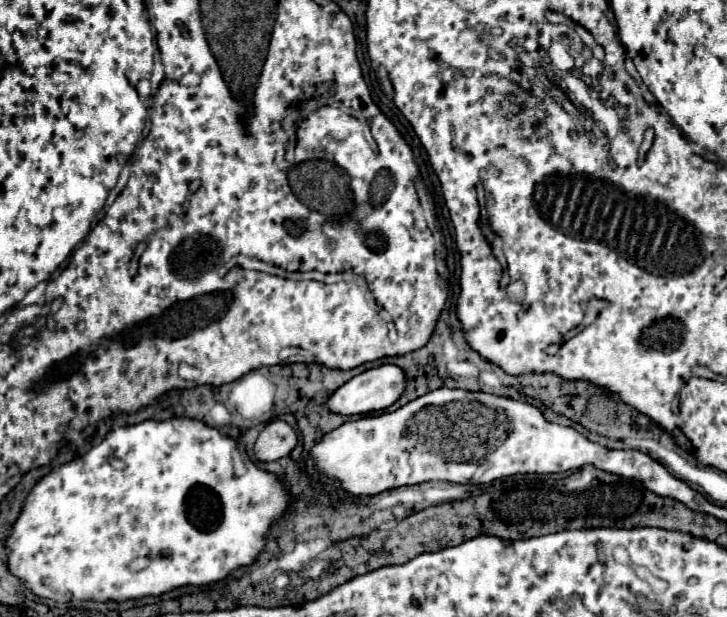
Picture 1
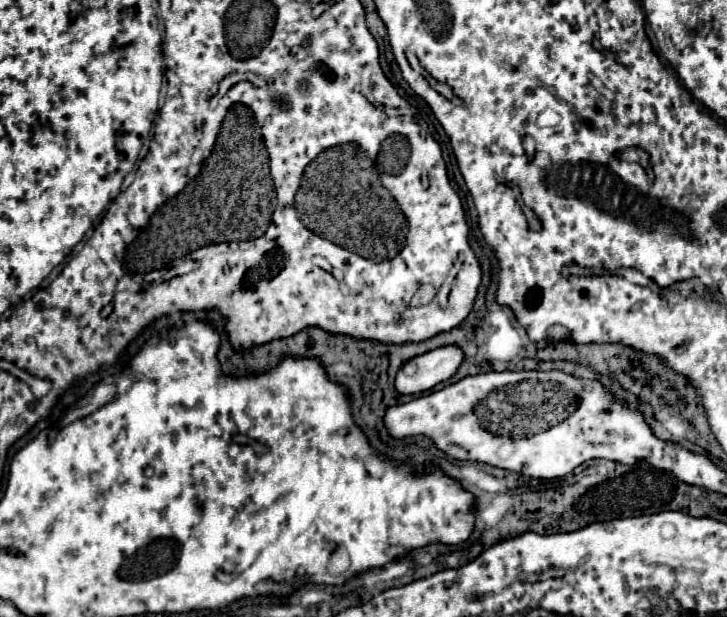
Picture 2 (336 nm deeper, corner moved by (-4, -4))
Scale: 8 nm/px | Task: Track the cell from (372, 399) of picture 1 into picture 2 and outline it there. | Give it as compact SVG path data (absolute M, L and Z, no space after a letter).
M455 345L439 347L407 361L395 377L395 391L401 395L415 395L433 389L437 383L455 375L463 361L463 351Z

